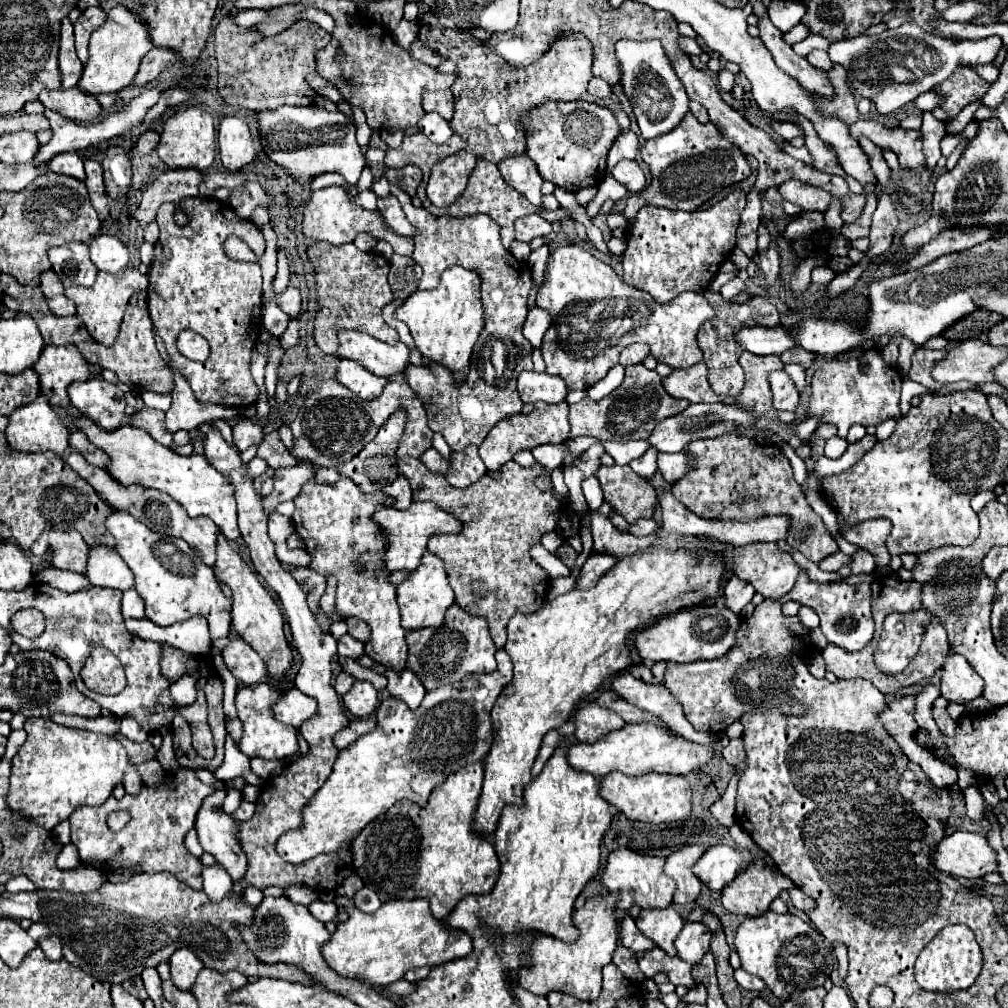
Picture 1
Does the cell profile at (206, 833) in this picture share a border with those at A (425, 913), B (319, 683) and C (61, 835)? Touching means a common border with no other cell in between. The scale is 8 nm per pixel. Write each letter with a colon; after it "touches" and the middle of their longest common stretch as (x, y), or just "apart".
A: apart
B: touches (244, 852)
C: apart

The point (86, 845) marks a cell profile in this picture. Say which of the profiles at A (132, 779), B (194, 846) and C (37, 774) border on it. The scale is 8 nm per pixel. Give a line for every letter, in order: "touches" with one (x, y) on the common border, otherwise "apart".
A: touches (135, 795)
B: touches (187, 848)
C: touches (89, 805)

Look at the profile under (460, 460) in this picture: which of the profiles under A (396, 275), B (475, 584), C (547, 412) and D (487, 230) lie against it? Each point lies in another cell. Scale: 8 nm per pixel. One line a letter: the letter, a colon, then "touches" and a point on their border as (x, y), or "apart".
A: apart
B: touches (466, 485)
C: touches (481, 459)
D: touches (465, 446)

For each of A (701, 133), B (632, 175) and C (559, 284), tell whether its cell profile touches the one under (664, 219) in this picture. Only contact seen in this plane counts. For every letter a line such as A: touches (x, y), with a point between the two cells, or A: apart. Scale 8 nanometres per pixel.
A: touches (663, 207)
B: apart
C: touches (653, 297)

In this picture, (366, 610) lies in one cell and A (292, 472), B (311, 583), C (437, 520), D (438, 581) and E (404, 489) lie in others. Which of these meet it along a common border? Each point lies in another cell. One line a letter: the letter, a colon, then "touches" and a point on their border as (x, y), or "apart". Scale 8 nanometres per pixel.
A: touches (301, 488)
B: touches (317, 572)
C: touches (386, 536)
D: touches (399, 609)
E: touches (390, 496)

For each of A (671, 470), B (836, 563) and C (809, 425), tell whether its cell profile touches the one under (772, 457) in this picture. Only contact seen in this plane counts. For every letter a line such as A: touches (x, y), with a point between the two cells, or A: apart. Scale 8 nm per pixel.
A: touches (689, 468)
B: touches (827, 556)
C: apart

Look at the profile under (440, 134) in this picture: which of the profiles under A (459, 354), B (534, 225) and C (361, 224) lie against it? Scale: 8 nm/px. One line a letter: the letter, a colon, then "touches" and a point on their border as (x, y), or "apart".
A: apart
B: apart
C: apart

